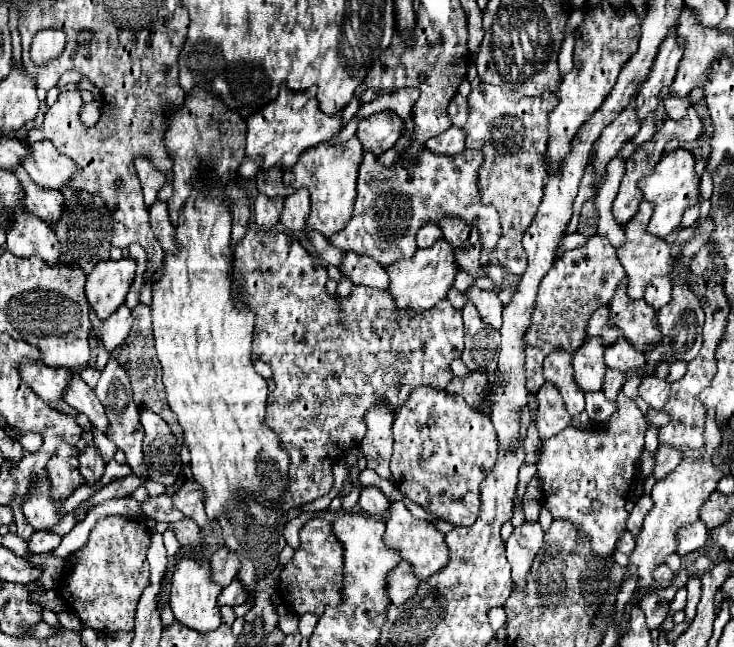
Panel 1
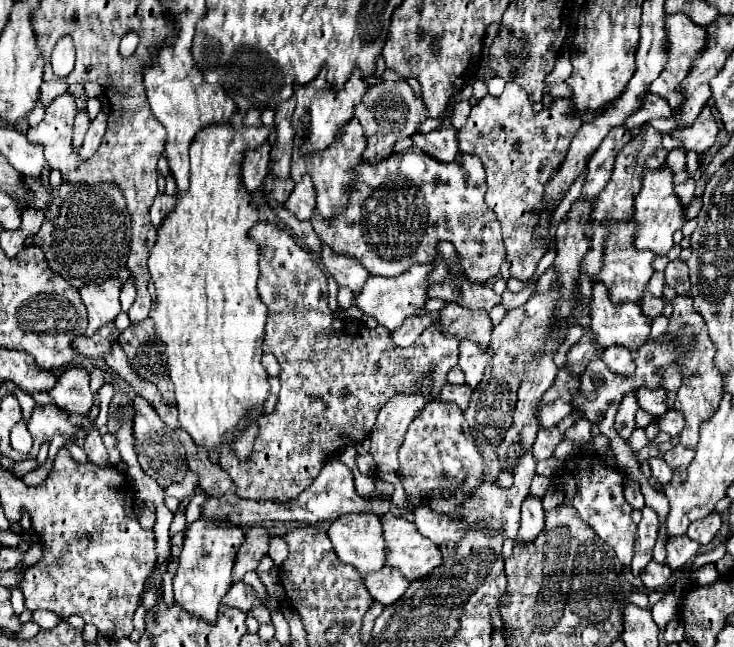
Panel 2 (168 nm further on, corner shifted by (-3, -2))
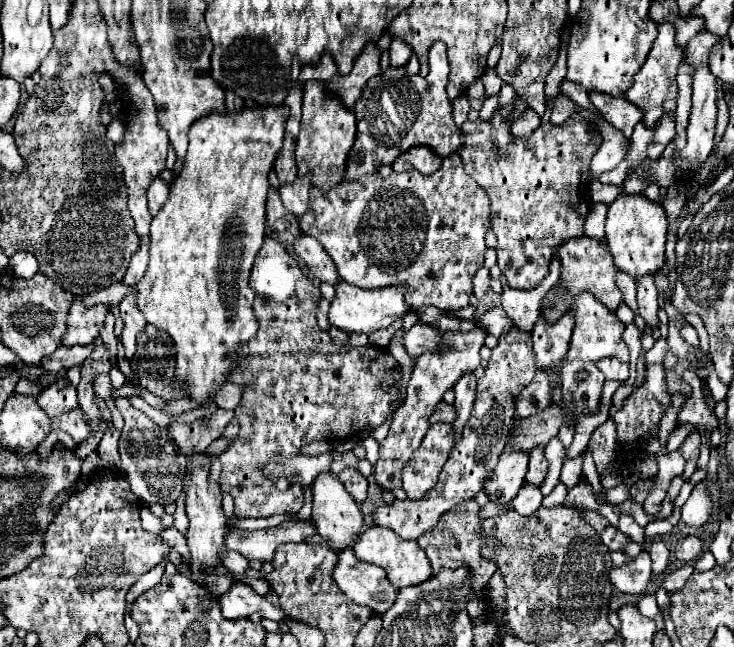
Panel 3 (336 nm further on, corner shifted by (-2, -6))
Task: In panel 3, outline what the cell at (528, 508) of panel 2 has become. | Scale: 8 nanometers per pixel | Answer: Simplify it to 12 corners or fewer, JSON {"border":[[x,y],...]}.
{"border":[[524,484],[512,500],[512,508],[524,518],[542,506],[538,486]]}

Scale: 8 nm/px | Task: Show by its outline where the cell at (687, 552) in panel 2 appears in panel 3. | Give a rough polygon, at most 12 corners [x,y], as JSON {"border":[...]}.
{"border":[[654,540],[650,550],[652,572],[660,576],[668,570],[670,552],[662,540]]}

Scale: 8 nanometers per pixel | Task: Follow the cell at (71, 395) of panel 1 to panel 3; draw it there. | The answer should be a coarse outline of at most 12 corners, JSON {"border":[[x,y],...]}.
{"border":[[68,378],[50,384],[36,398],[50,416],[78,408]]}

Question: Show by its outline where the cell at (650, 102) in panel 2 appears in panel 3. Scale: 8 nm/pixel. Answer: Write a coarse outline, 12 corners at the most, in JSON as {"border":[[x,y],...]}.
{"border":[[590,92],[602,116],[626,138],[644,110],[626,96]]}

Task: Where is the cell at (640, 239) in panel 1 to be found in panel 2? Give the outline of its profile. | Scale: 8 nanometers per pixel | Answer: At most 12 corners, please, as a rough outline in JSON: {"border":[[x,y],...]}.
{"border":[[637,222],[609,226],[601,272],[613,304],[639,302],[653,252],[633,246]]}

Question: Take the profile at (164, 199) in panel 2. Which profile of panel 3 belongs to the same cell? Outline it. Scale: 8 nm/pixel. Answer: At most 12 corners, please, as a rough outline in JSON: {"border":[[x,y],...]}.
{"border":[[156,178],[148,188],[148,208],[156,216],[168,200],[168,184]]}

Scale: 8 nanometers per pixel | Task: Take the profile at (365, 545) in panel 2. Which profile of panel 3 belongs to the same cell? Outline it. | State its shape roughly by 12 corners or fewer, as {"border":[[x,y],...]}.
{"border":[[334,474],[318,476],[312,516],[336,552],[364,528],[362,512]]}

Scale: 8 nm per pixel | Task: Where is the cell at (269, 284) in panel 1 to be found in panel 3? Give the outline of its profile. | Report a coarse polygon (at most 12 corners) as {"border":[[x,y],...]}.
{"border":[[266,236],[250,286],[260,332],[232,382],[218,456],[234,514],[304,504],[270,458],[382,426],[402,366],[336,346],[320,288]]}

